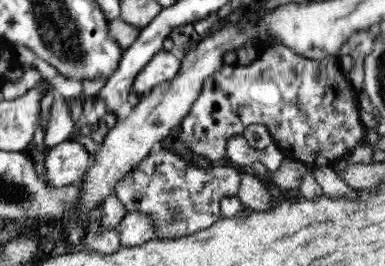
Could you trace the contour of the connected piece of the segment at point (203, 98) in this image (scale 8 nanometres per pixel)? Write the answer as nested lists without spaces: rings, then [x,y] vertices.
[[[272,40],[264,46],[260,46],[258,55],[250,63],[239,64],[235,62],[232,64],[220,64],[220,67],[217,67],[211,74],[208,74],[208,77],[203,79],[202,89],[196,101],[192,104],[191,110],[185,115],[184,119],[182,119],[183,122],[181,122],[179,130],[183,133],[182,138],[186,141],[187,148],[191,147],[194,149],[196,155],[208,157],[208,161],[215,163],[220,161],[222,157],[227,156],[225,154],[226,142],[232,134],[242,133],[244,128],[248,127],[248,125],[258,123],[258,125],[265,125],[267,127],[271,140],[277,143],[281,150],[287,154],[287,157],[306,164],[312,171],[321,169],[322,167],[329,168],[339,160],[347,158],[358,145],[362,145],[362,143],[366,142],[366,137],[368,137],[368,132],[366,132],[367,127],[360,119],[361,108],[357,102],[358,93],[359,92],[354,89],[354,85],[350,82],[348,73],[344,72],[342,66],[340,66],[340,55],[336,56],[336,54],[334,54],[327,58],[311,58],[304,54],[294,52],[290,46],[282,44],[280,40]]]

